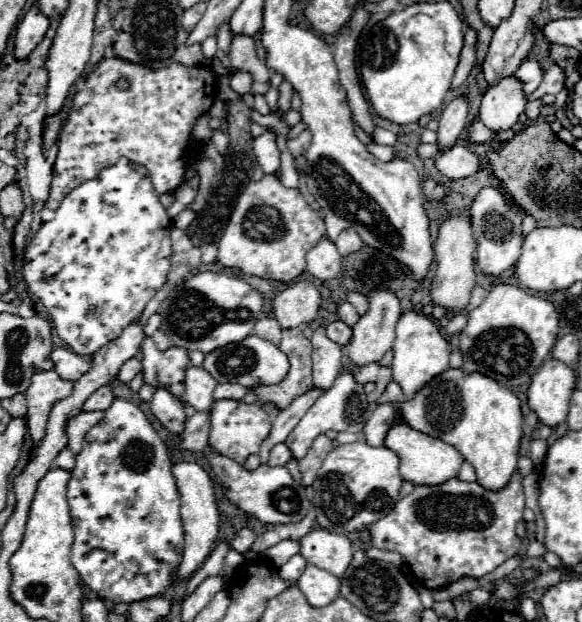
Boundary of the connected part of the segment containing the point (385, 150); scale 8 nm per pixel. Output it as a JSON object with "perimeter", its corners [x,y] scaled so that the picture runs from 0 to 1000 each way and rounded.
{"perimeter":[[[646,230],[629,233],[631,241],[653,259],[670,259],[677,254],[679,241],[675,236],[658,235]]]}

